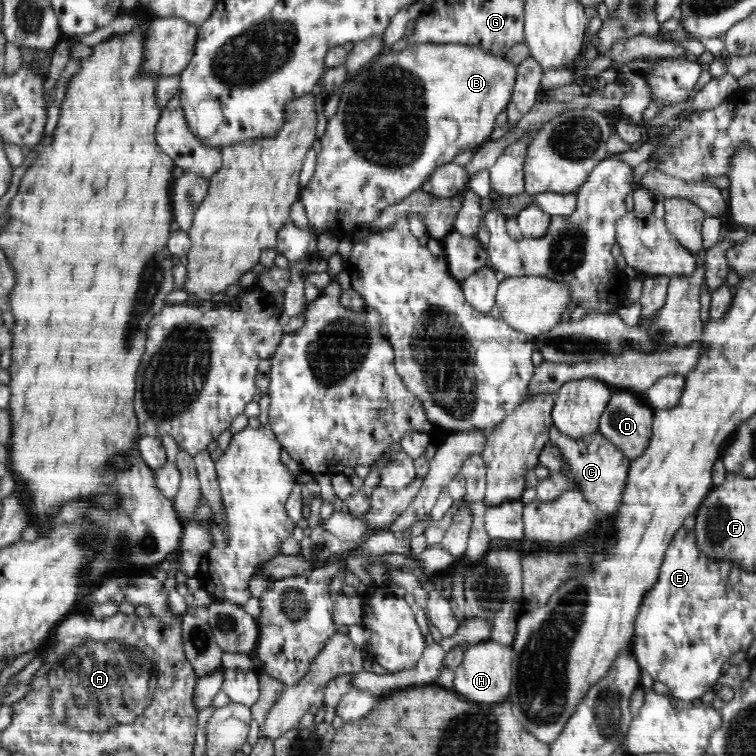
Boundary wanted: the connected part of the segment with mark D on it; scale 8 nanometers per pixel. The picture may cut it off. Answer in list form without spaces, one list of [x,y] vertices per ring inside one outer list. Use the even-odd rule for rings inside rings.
[[[615,389],[610,398],[599,418],[598,432],[615,444],[632,462],[648,448],[654,410],[643,401],[642,396],[631,390]]]

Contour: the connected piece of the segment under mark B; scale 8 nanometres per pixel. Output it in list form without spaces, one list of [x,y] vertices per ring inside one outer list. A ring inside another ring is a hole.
[[[411,42],[398,54],[383,52],[346,80],[338,111],[326,124],[315,172],[301,196],[309,224],[336,234],[337,239],[344,238],[344,234],[353,234],[374,220],[382,208],[420,190],[438,166],[451,163],[466,150],[475,151],[489,138],[498,114],[507,110],[514,80],[514,63],[478,47]]]

